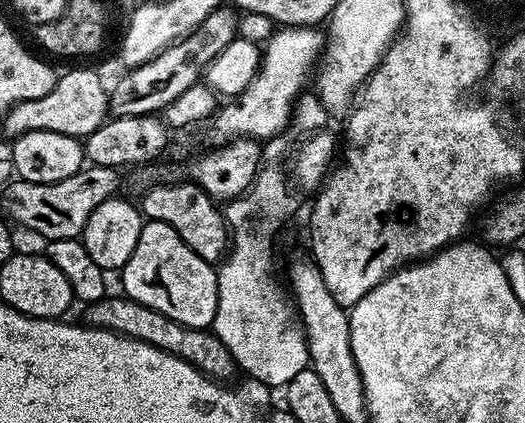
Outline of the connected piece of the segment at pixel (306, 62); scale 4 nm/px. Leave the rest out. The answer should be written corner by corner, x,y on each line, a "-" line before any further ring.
316,26
306,28
281,27
273,31
268,43
263,45
260,68
256,77
242,90
242,94
231,102
217,107
207,121
208,136
213,145
227,144
230,140
250,139
265,142
271,136
289,127
293,105
299,94
305,91
304,83
309,83
314,72
314,61
321,55
326,43
321,29

